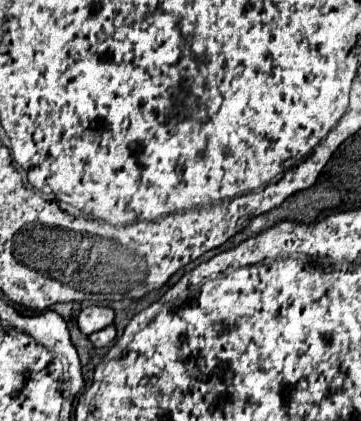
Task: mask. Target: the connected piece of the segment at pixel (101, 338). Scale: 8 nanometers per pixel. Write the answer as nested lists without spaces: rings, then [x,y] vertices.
[[[110,324],[108,328],[102,328],[102,330],[98,330],[98,332],[92,332],[88,338],[90,338],[90,342],[92,342],[96,348],[110,346],[110,344],[114,342],[114,338],[116,338],[116,326]]]

